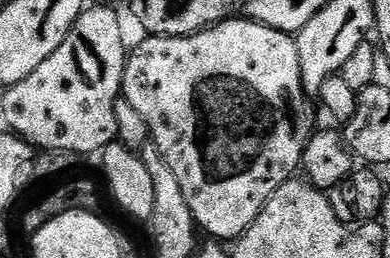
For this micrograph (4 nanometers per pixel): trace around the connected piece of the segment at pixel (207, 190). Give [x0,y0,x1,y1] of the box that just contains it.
[121,16,315,240]

